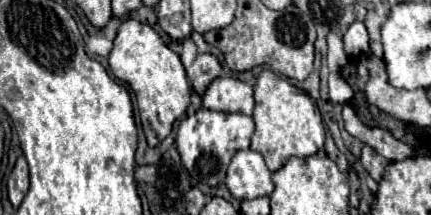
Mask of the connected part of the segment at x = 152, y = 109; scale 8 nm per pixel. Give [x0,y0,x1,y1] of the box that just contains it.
[109,18,191,146]

